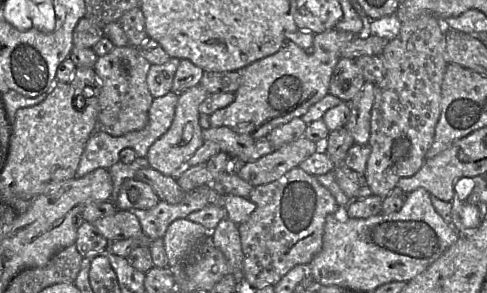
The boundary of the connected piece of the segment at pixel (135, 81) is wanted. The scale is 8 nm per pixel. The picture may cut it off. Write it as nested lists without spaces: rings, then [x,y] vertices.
[[[115,46],[109,53],[97,58],[93,69],[101,83],[98,129],[119,137],[139,131],[148,124],[148,113],[153,101],[146,81],[150,66],[151,63],[142,56],[139,48],[132,46]]]

